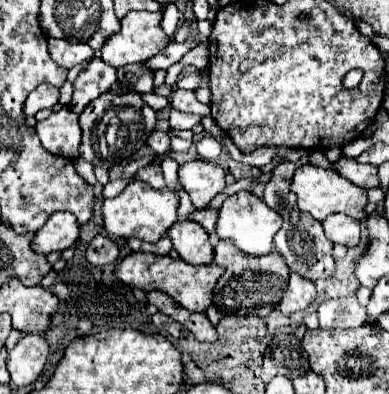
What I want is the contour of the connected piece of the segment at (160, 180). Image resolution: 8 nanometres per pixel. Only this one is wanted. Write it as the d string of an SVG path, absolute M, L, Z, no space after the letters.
M154 164L140 168L140 170L136 172L136 176L134 176L134 178L144 180L144 182L148 182L152 188L158 188L158 190L166 186L164 176L162 176L162 168L160 168L160 166L154 166Z

